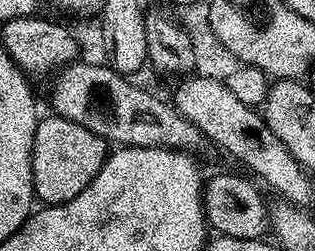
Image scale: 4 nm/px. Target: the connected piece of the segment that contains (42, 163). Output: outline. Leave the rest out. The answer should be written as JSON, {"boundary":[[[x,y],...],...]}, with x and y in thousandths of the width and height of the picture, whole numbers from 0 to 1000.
{"boundary":[[[171,454],[133,466],[105,550],[105,757],[111,797],[127,817],[159,821],[203,813],[219,789],[244,789],[295,709],[308,709],[308,677],[346,618],[343,562],[324,558],[295,518],[270,518],[270,502],[244,502],[244,486],[219,486],[219,470],[194,470]]]}

